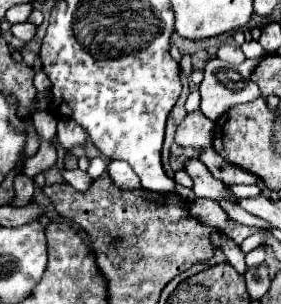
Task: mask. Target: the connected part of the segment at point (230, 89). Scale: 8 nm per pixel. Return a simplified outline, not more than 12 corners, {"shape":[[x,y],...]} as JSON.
{"shape":[[260,59],[206,63],[200,109],[218,121],[260,89],[250,73]]}

